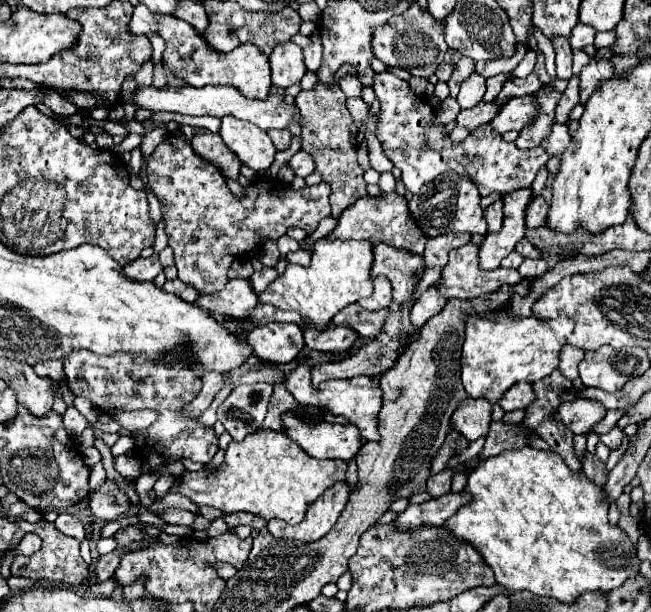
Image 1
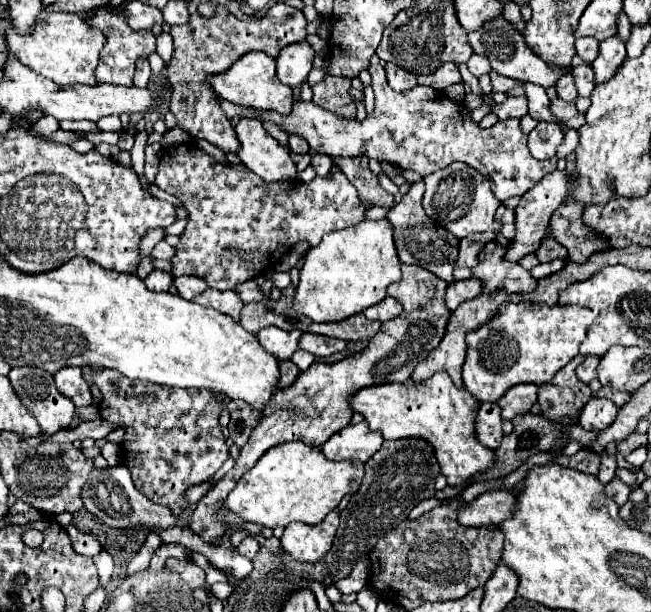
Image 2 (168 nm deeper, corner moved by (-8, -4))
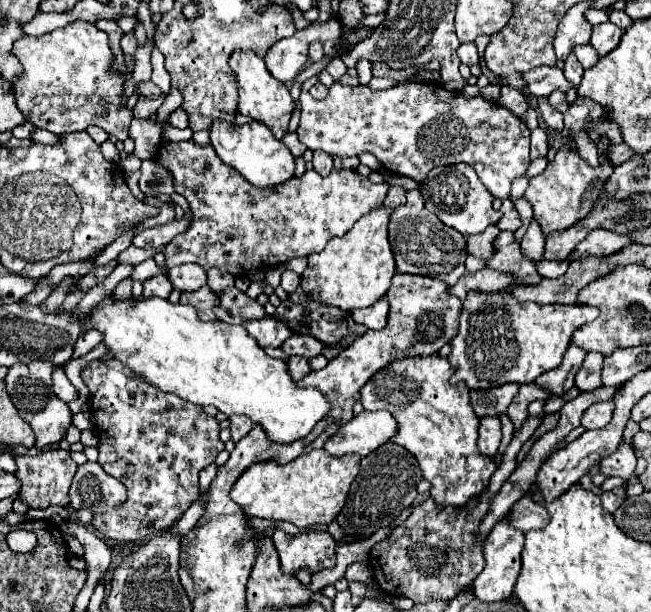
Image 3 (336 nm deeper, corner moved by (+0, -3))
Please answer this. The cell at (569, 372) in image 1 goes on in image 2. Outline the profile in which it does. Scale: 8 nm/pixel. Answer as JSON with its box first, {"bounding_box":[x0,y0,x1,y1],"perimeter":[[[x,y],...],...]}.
{"bounding_box":[576,355,600,383],"perimeter":[[[588,355],[588,357],[584,359],[584,363],[578,365],[578,369],[576,369],[578,379],[580,379],[582,383],[590,383],[592,379],[596,379],[596,367],[598,367],[598,363],[600,363],[600,357]]]}

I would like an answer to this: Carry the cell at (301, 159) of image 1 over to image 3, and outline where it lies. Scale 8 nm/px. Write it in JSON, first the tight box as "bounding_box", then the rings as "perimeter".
{"bounding_box":[314,152,332,176],"perimeter":[[[314,152],[314,170],[318,172],[318,174],[322,174],[322,176],[326,176],[330,170],[332,170],[332,156],[328,156],[328,154],[324,154],[324,152]]]}

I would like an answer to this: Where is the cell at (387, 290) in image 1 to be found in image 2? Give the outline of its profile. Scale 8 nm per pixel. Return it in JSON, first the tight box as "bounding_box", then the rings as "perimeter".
{"bounding_box":[364,297,402,323],"perimeter":[[[386,297],[386,299],[380,301],[378,305],[372,305],[372,307],[368,307],[368,309],[364,311],[366,319],[370,319],[370,321],[380,321],[380,323],[394,319],[394,317],[398,317],[400,313],[402,313],[402,305],[396,303],[396,299],[392,299],[392,297]]]}

